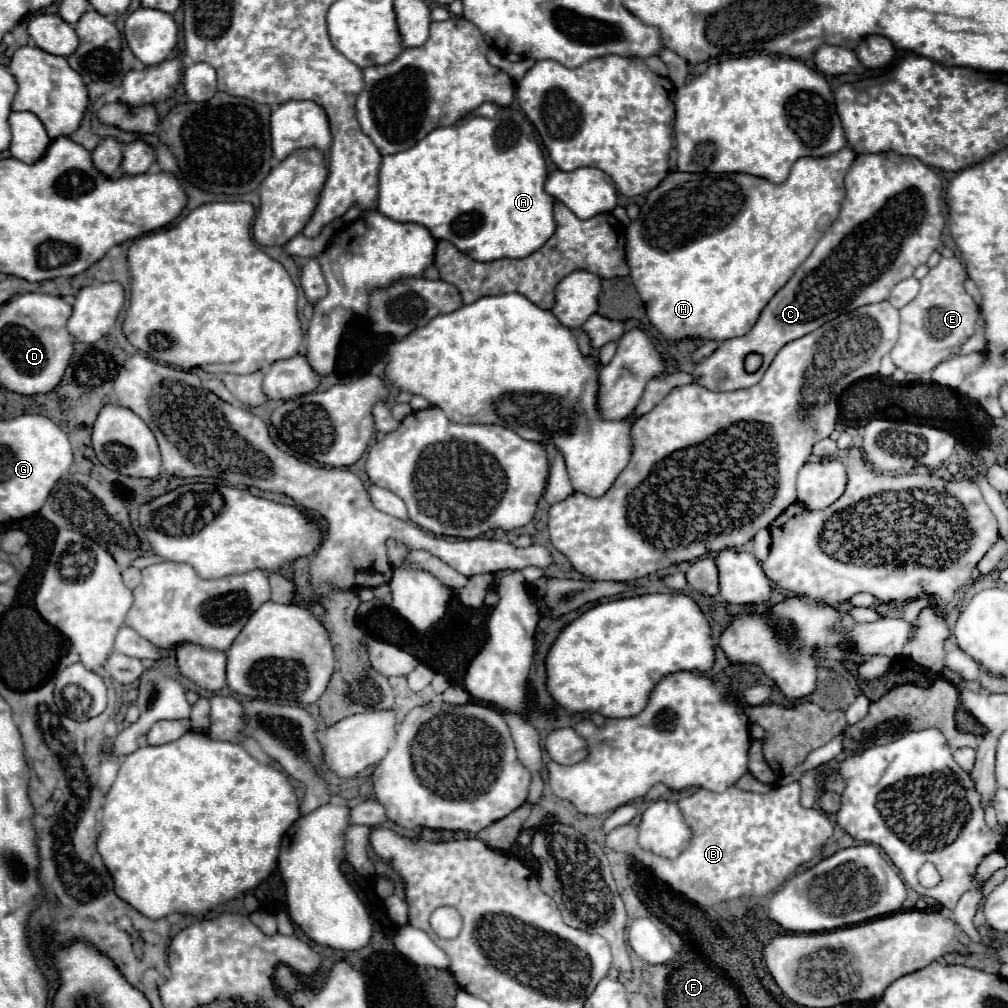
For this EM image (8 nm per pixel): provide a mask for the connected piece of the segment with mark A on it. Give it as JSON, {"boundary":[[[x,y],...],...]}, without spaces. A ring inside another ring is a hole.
{"boundary":[[[511,107],[501,109],[493,119],[487,117],[479,117],[479,115],[471,115],[465,119],[459,119],[455,125],[449,127],[439,127],[435,131],[431,131],[425,139],[421,139],[417,145],[413,145],[407,151],[395,153],[395,155],[385,155],[383,163],[381,163],[381,171],[379,171],[379,199],[377,199],[377,209],[389,217],[391,221],[399,221],[399,223],[419,223],[425,225],[435,239],[445,239],[451,241],[459,251],[467,253],[469,257],[477,259],[477,261],[495,261],[495,259],[523,259],[527,255],[531,255],[533,251],[537,251],[539,247],[545,245],[545,241],[555,233],[555,219],[553,219],[553,197],[545,191],[545,181],[547,181],[547,165],[545,165],[545,157],[543,151],[535,139],[533,133],[533,125],[531,121],[527,121],[527,117],[521,111],[515,111]]]}

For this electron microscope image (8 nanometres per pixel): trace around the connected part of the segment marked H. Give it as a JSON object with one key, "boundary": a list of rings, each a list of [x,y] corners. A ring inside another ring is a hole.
{"boundary":[[[851,147],[831,157],[801,157],[793,163],[787,181],[779,185],[747,173],[669,173],[647,195],[639,219],[627,227],[625,259],[649,321],[671,341],[685,337],[725,341],[745,335],[767,301],[833,225],[843,203],[843,177],[853,159]]]}

